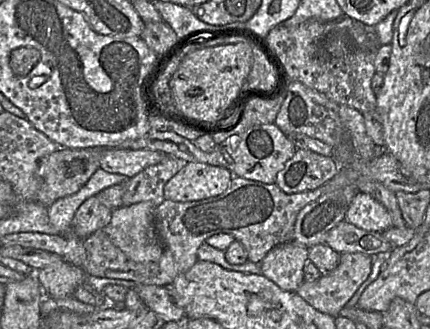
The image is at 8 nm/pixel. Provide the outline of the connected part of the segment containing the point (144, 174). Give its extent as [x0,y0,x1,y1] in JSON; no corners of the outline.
[120,156,180,206]

